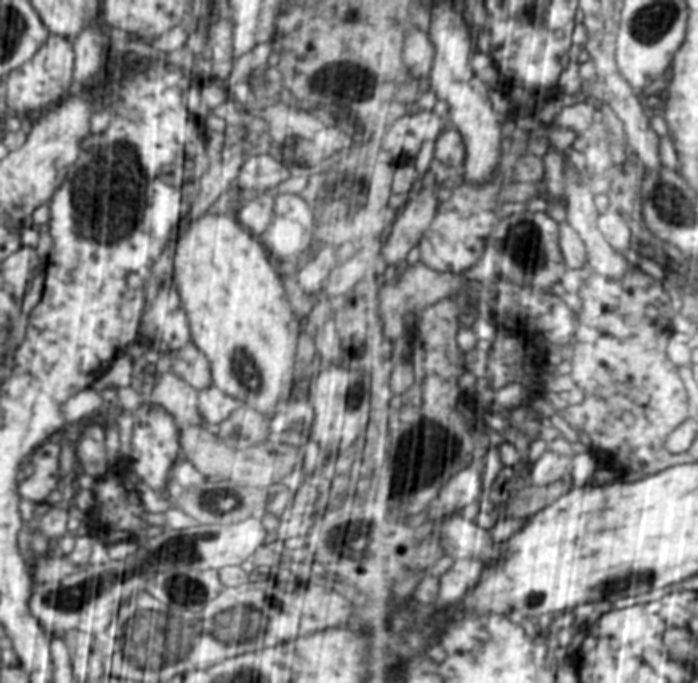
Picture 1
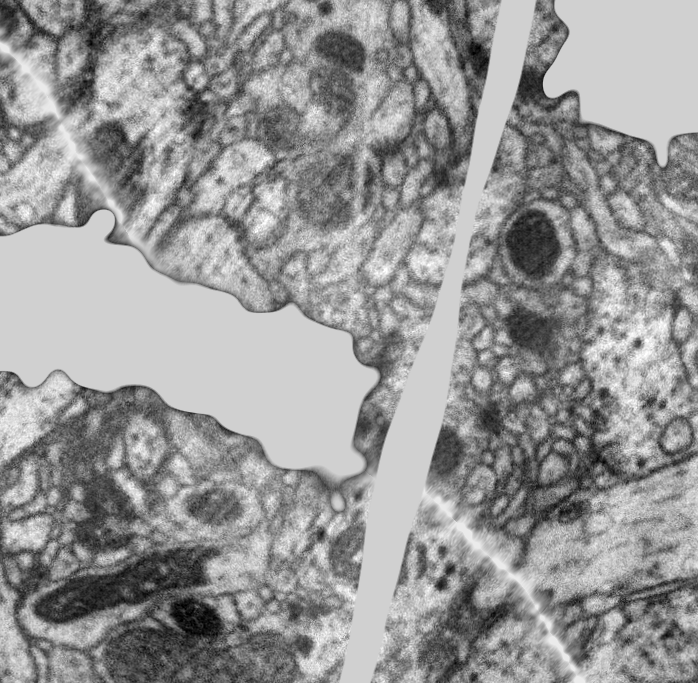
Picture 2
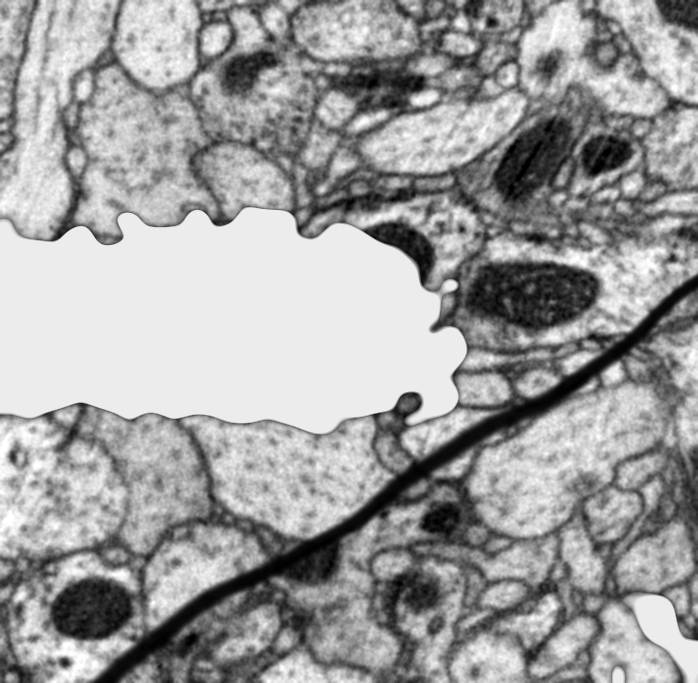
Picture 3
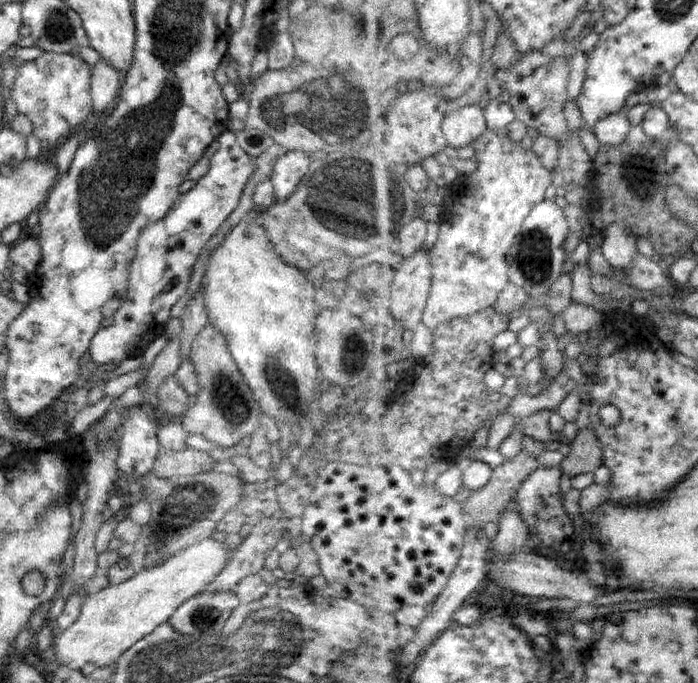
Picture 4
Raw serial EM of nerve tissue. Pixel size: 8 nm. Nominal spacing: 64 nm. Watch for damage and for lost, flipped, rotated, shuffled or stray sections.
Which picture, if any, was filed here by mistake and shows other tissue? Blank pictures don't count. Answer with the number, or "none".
3

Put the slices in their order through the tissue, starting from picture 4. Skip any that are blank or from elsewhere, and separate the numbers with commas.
4, 2, 1

